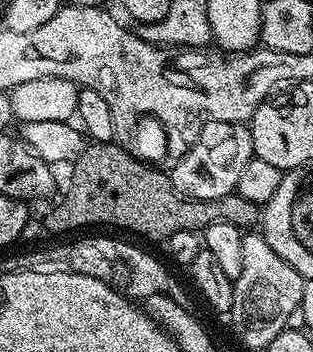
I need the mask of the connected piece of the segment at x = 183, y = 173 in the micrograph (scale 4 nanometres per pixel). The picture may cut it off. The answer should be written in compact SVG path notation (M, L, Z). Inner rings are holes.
M207 122L201 128L199 139L187 149L182 160L170 167L171 186L184 198L197 202L234 195L237 179L254 153L251 132L244 123Z

